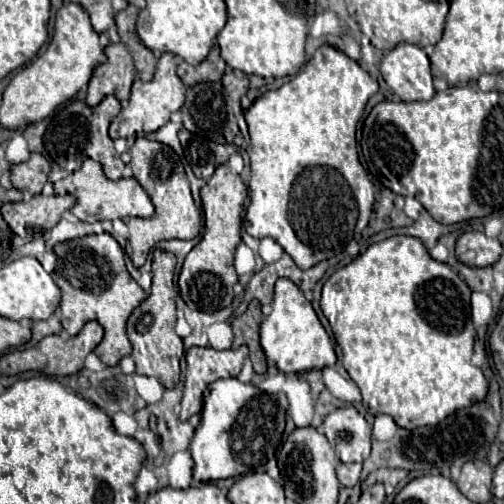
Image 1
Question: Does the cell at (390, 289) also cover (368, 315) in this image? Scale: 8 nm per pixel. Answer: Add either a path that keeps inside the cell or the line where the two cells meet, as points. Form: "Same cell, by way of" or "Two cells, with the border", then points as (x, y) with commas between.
Same cell, by way of (381, 289)

